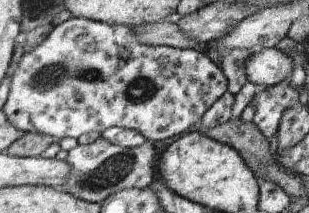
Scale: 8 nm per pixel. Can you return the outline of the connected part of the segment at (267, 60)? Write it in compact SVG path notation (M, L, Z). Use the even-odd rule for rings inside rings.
M274 47L254 50L253 56L247 61L249 82L266 85L266 88L289 80L291 71L290 59Z

